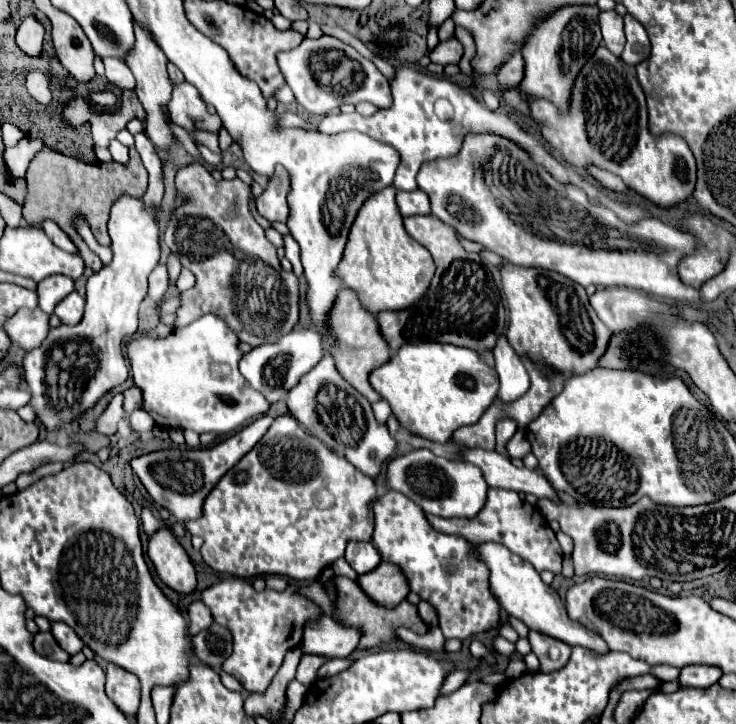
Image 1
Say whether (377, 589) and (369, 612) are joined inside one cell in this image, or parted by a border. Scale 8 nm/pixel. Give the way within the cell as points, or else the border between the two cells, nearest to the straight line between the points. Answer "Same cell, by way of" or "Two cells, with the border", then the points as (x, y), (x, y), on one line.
Two cells, with the border (357, 580), (361, 590), (364, 590), (365, 594), (368, 594), (369, 598), (373, 599), (373, 602), (379, 603), (381, 606), (396, 607), (403, 600)

